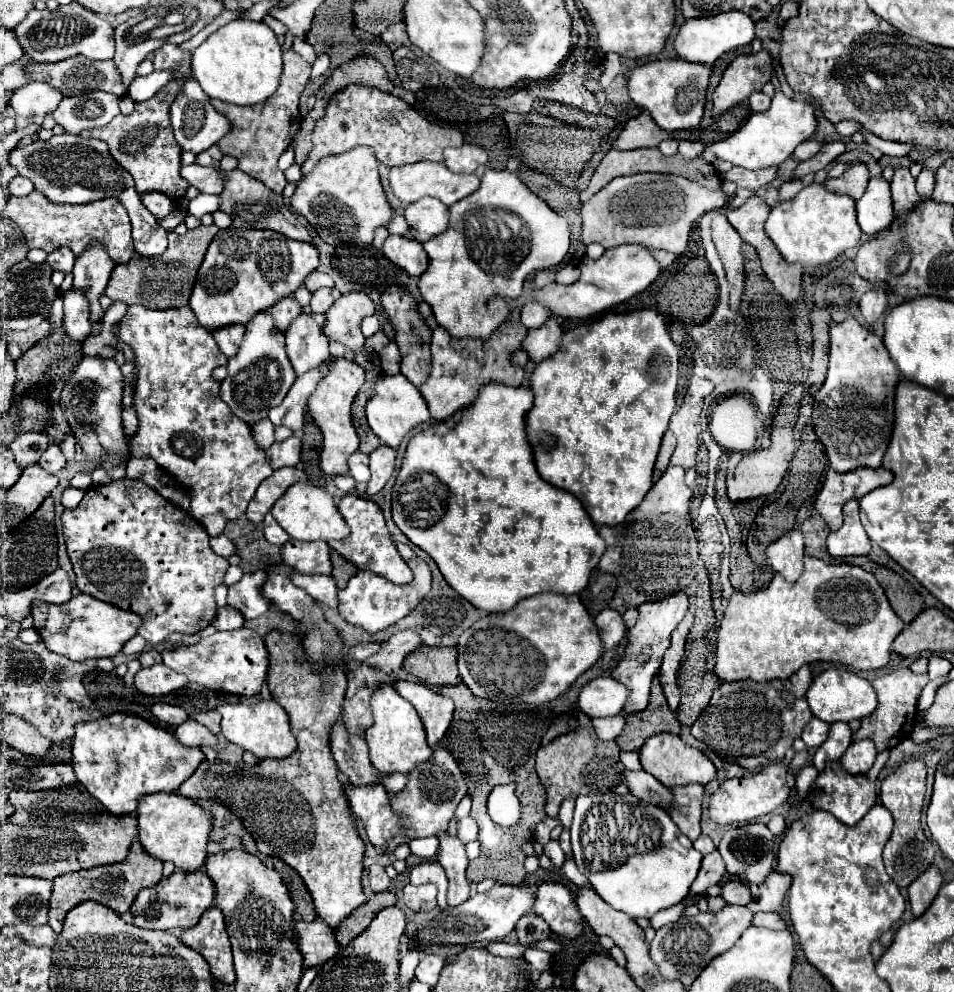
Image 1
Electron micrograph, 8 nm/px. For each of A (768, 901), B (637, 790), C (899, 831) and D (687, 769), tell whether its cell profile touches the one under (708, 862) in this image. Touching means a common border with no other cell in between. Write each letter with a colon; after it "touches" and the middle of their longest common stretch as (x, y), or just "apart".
A: apart
B: apart
C: apart
D: apart

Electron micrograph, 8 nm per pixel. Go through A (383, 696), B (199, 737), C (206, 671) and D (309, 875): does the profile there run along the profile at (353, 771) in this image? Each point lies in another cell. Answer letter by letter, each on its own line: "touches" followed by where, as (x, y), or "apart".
A: touches (368, 752)
B: apart
C: apart
D: touches (332, 752)

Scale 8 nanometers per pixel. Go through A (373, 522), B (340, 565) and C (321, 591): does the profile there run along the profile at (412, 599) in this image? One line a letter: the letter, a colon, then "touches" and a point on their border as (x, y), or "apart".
A: touches (389, 579)
B: touches (348, 581)
C: touches (337, 598)

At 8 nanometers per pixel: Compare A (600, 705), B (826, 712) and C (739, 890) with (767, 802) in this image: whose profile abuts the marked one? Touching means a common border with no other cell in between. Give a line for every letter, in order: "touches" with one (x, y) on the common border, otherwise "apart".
A: apart
B: apart
C: apart

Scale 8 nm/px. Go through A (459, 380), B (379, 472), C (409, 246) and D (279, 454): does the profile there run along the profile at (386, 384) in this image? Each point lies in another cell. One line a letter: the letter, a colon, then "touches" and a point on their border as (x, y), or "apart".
A: touches (426, 403)
B: touches (389, 446)
C: apart
D: apart

